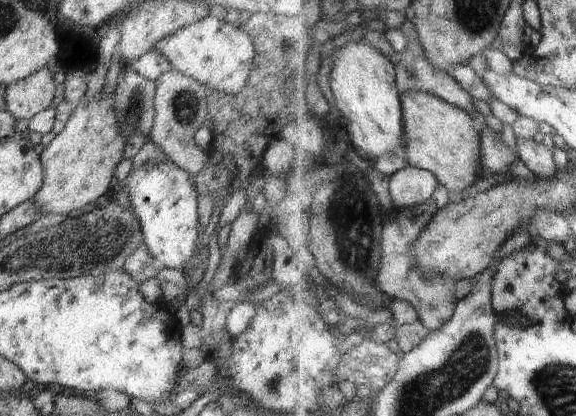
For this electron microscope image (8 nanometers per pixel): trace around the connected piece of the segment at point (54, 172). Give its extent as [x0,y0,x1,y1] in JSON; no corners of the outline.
[34,90,126,215]

